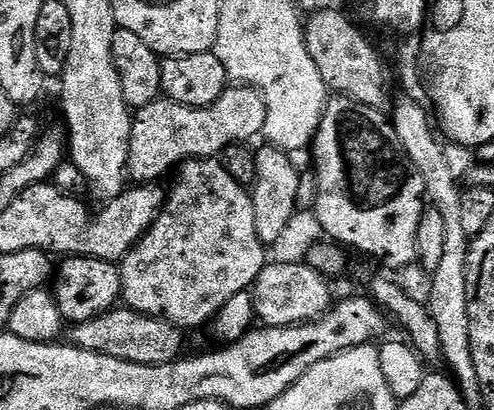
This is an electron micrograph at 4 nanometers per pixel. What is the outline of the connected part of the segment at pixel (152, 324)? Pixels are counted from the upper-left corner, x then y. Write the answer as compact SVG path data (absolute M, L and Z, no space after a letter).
M124 306L96 316L94 320L72 325L68 332L68 343L75 348L107 354L123 362L139 362L143 366L171 364L174 360L182 359L184 352L181 351L185 348L186 333L170 320L163 320L160 316L146 316L143 312L134 312L132 308Z

